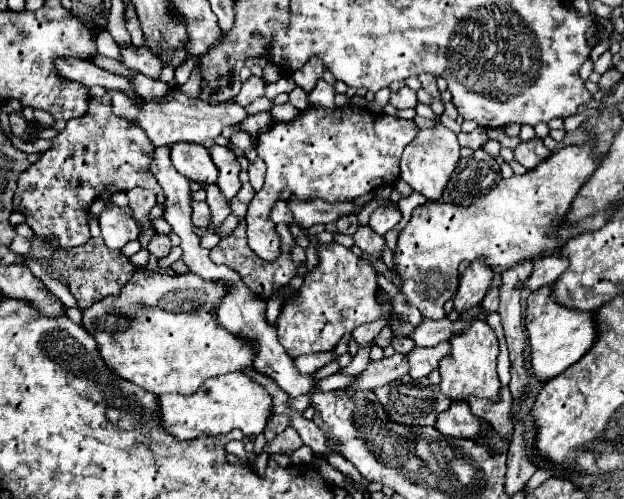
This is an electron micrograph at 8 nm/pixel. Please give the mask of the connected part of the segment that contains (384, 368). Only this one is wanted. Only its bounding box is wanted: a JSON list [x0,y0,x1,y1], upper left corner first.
[349,354,407,390]

